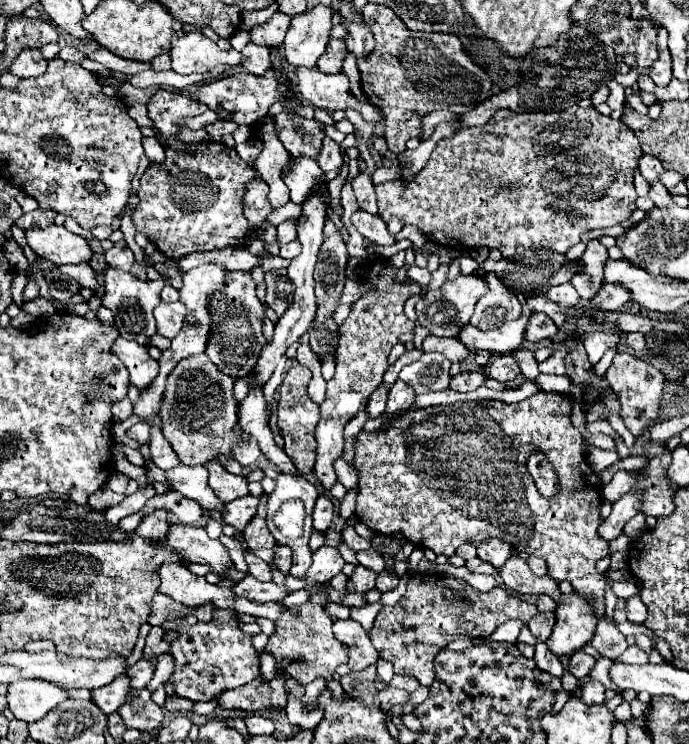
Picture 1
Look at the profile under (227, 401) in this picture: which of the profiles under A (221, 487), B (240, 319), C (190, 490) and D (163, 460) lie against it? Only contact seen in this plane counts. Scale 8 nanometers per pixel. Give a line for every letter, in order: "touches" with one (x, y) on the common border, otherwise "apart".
A: touches (212, 462)
B: touches (218, 367)
C: touches (191, 467)
D: touches (169, 443)

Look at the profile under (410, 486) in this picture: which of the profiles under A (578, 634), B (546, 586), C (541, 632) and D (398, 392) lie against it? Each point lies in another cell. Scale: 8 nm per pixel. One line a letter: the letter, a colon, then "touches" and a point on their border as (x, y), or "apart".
A: touches (591, 610)
B: touches (552, 578)
C: apart
D: touches (404, 412)

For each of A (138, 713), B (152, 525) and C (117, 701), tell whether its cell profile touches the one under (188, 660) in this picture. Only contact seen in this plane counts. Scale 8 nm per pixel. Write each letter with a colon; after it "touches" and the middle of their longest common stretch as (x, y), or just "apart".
A: apart
B: apart
C: apart

